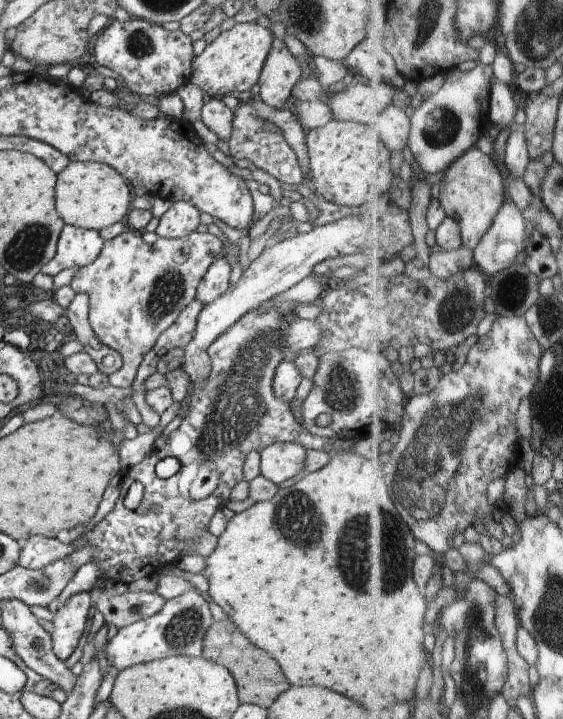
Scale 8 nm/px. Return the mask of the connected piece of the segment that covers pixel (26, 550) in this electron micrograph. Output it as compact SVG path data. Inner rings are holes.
M32 536L20 544L17 565L26 569L42 569L55 561L64 559L76 550L73 544L64 545L55 538Z

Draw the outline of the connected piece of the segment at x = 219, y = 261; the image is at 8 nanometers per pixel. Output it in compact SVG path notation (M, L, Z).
M224 255L214 260L200 282L196 299L203 306L217 300L228 291L230 274L231 267Z

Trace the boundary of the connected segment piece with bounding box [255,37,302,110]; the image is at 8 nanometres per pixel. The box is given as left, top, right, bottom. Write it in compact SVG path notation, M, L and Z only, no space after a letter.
M275 37L270 55L267 57L265 66L263 67L258 86L260 91L255 95L256 98L262 100L272 110L284 110L285 107L292 103L293 89L301 78L301 67L288 51L285 42Z

